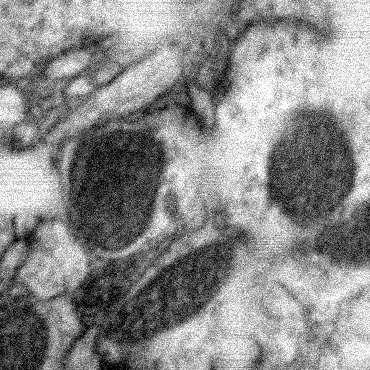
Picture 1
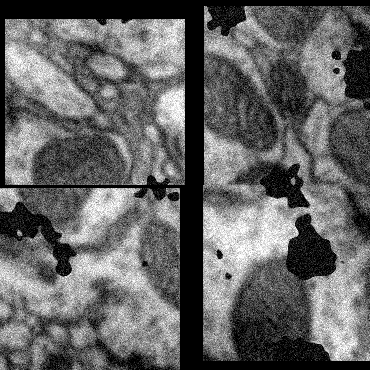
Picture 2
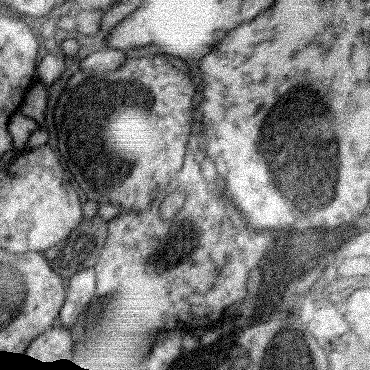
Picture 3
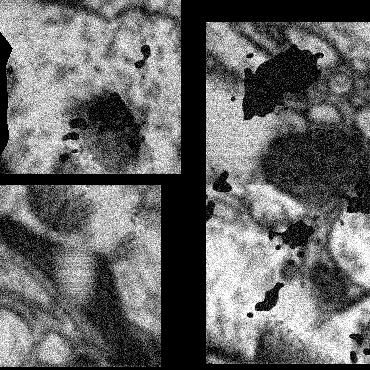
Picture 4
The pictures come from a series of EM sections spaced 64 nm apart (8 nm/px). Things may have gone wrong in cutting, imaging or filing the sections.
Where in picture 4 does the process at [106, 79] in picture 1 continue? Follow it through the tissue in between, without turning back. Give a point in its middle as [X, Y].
[341, 84]

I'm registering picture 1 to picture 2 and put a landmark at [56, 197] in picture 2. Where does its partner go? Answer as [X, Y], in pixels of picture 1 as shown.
[312, 205]

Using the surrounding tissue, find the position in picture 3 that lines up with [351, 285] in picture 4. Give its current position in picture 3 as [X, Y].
[47, 252]

